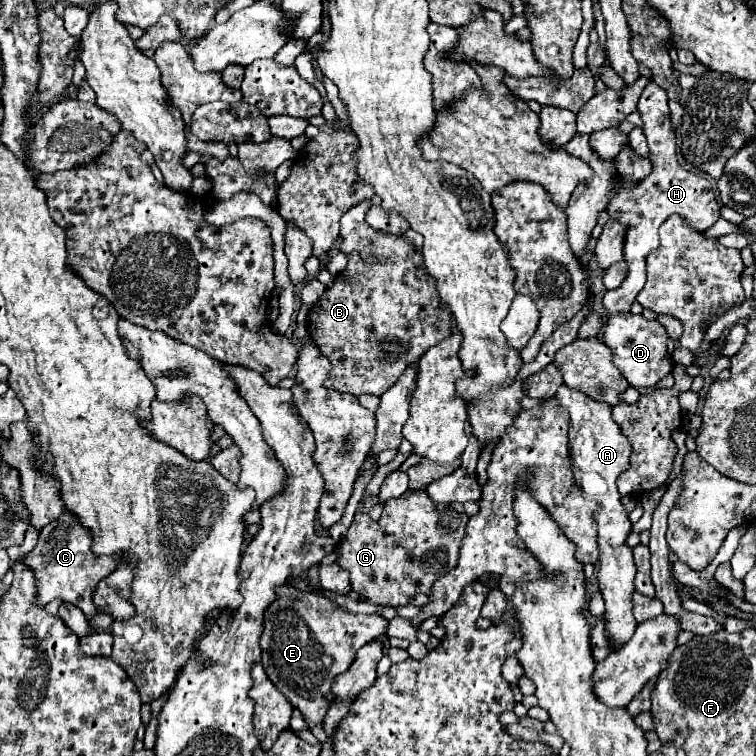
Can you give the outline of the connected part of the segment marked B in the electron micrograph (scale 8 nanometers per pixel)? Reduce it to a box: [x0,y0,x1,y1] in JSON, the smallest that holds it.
[308,201,450,397]

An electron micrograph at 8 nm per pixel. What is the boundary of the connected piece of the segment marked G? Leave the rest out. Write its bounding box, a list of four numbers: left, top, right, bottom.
[338,489,468,607]

